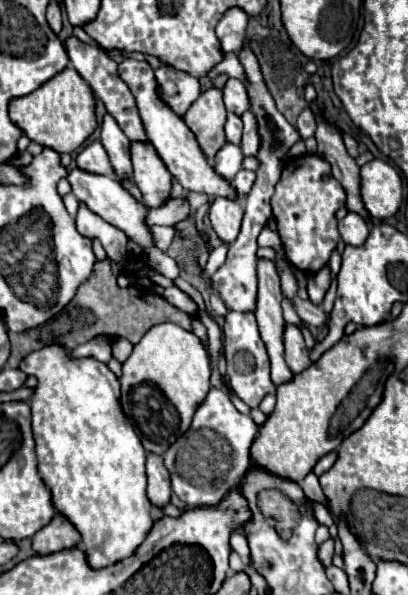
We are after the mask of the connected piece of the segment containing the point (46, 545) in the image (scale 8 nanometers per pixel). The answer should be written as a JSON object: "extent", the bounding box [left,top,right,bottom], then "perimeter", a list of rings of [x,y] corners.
{"extent":[32,514,80,556],"perimeter":[[[56,514],[52,522],[44,526],[40,532],[36,532],[32,538],[32,548],[40,556],[70,550],[78,544],[80,544],[80,532],[62,514]]]}

